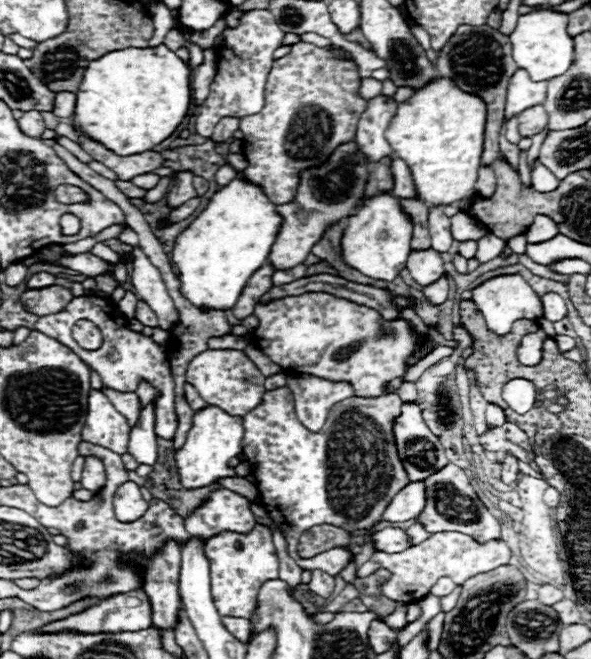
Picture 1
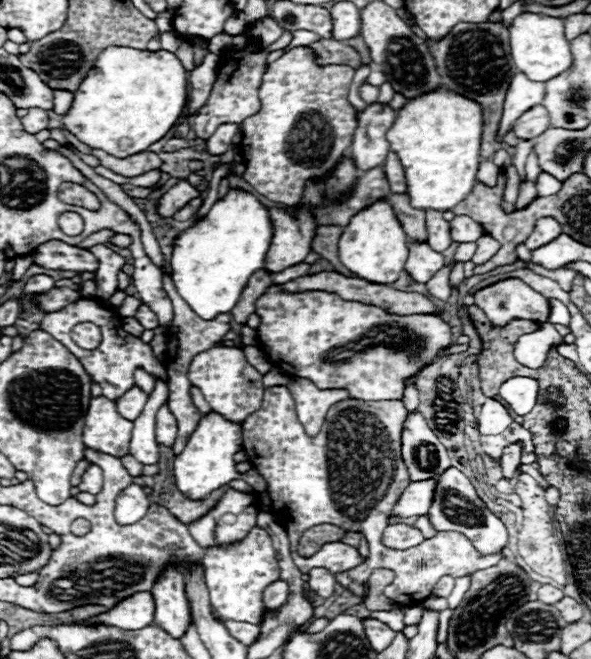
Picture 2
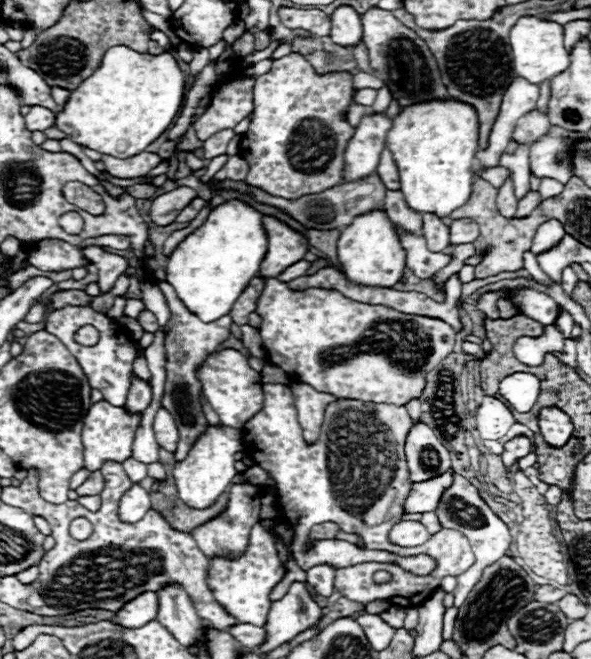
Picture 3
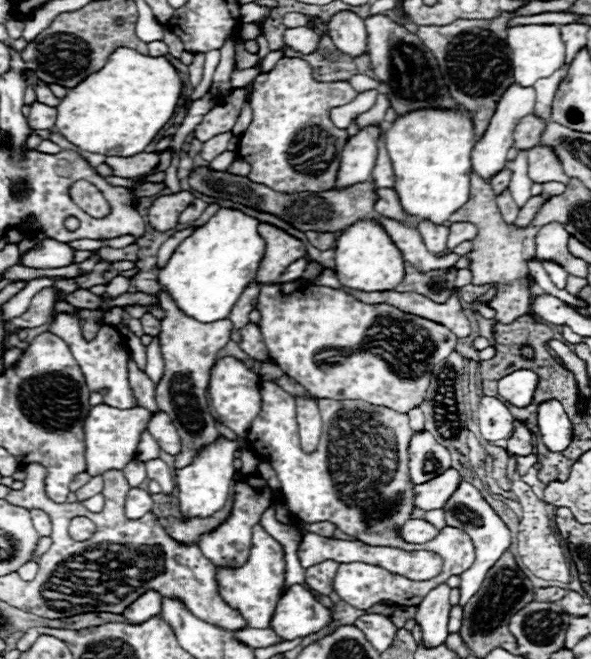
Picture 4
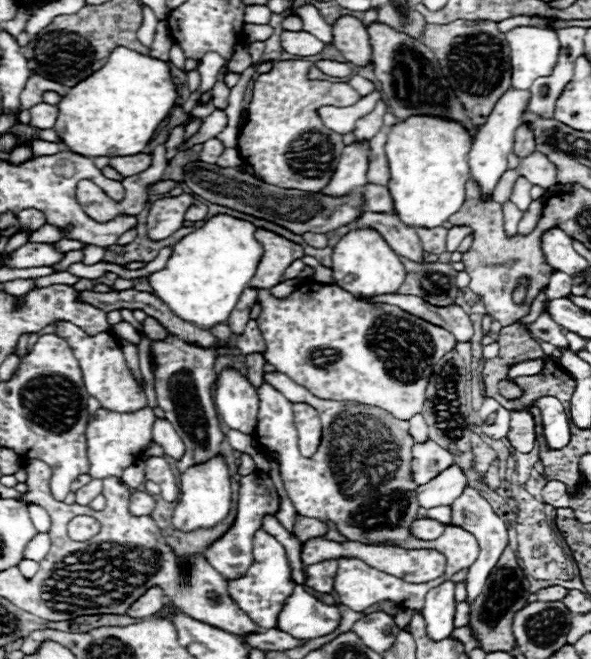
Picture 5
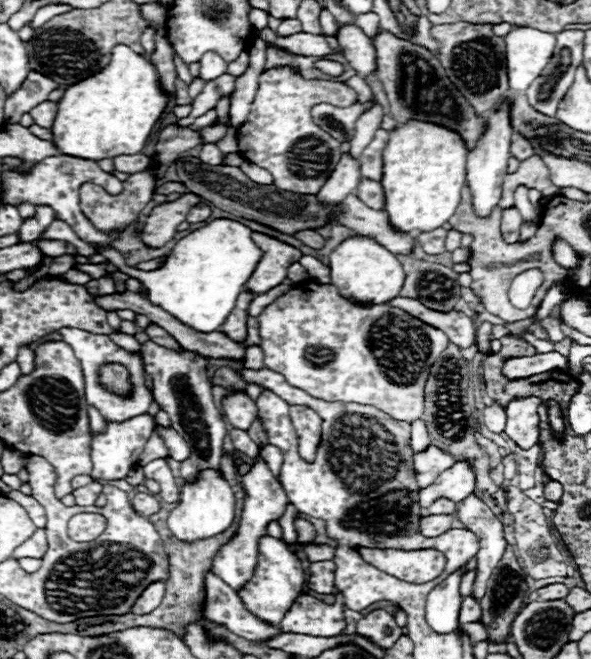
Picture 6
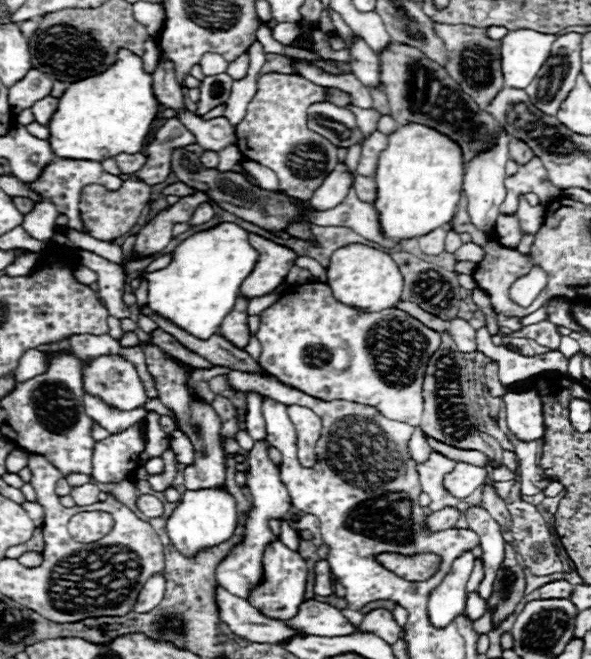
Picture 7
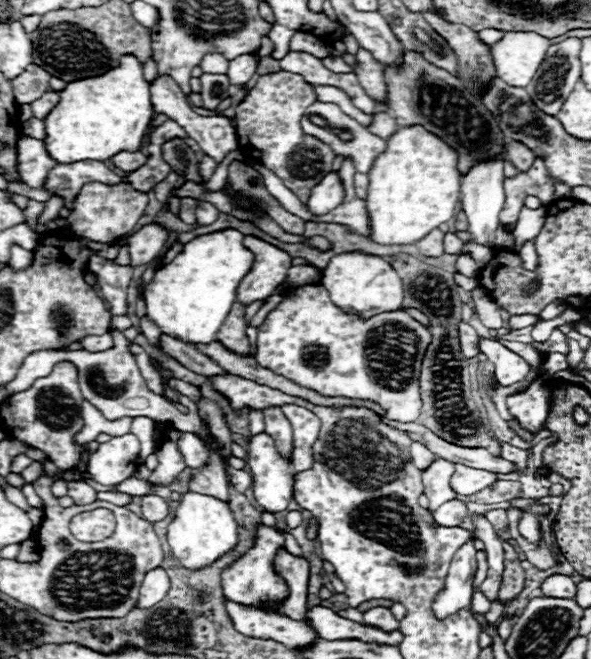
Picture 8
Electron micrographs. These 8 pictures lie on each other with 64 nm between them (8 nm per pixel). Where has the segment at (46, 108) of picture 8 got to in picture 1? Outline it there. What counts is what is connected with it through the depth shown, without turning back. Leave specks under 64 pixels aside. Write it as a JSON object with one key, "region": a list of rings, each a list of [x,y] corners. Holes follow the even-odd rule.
{"region":[[[38,110],[24,112],[24,116],[18,120],[18,126],[20,126],[22,134],[26,134],[26,136],[30,136],[30,138],[40,138],[42,132],[46,130],[44,120],[42,120],[42,116],[40,116]]]}

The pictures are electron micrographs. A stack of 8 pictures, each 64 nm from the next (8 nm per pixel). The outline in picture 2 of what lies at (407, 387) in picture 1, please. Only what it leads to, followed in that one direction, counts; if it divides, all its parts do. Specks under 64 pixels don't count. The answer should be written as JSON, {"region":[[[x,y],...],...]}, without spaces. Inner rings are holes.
{"region":[[[414,386],[404,388],[404,398],[402,398],[402,402],[404,402],[404,406],[406,406],[410,412],[416,410],[418,404],[420,404],[420,400],[418,400],[418,390],[416,390]]]}

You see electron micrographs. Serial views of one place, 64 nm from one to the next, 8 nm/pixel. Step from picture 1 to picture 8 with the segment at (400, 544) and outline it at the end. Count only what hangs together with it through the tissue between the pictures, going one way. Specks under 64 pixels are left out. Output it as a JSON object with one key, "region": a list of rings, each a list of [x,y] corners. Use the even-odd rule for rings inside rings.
{"region":[[[450,500],[448,504],[442,504],[436,512],[432,512],[438,526],[460,526],[466,514],[468,510],[462,500]]]}

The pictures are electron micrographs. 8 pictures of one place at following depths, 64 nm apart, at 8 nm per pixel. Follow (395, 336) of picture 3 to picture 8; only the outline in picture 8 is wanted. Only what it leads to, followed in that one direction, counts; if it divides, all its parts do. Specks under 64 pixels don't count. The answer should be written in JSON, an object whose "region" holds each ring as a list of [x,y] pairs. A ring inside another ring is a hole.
{"region":[[[322,284],[300,286],[288,294],[274,310],[268,312],[264,324],[258,328],[258,352],[256,360],[260,366],[288,378],[290,382],[314,390],[322,396],[344,396],[356,400],[372,400],[380,404],[388,420],[416,422],[422,408],[420,398],[420,370],[422,360],[432,344],[432,334],[426,326],[416,322],[408,312],[394,310],[382,312],[368,320],[342,312]]]}

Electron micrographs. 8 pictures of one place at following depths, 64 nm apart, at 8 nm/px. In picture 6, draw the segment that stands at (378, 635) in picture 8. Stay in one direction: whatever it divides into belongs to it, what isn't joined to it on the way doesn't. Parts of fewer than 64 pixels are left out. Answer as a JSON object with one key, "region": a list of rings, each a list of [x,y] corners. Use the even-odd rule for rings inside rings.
{"region":[[[298,594],[292,602],[292,608],[280,622],[282,632],[306,634],[306,636],[336,636],[346,628],[344,622],[344,598],[337,594],[334,604],[324,604],[322,600],[310,594]]]}

